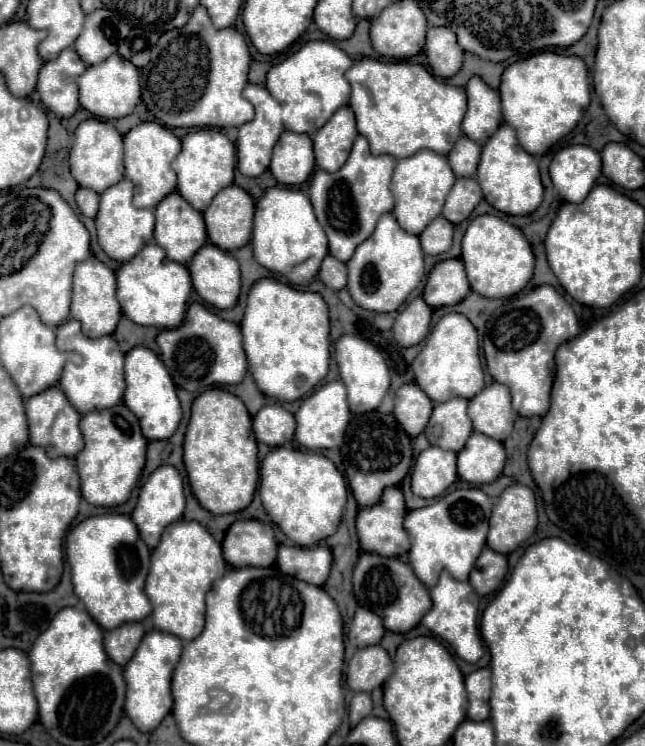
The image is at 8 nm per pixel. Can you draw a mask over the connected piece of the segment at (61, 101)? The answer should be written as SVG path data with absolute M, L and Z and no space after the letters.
M65 49L57 59L47 61L39 71L37 91L43 105L57 117L71 117L79 111L77 77L87 69L73 49Z

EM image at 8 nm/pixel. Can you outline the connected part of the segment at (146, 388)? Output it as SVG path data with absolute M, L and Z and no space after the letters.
M133 347L125 355L125 381L127 381L127 389L123 401L139 419L143 435L149 441L169 439L177 431L183 411L177 399L177 387L171 375L167 373L167 369L163 367L163 361L147 347Z

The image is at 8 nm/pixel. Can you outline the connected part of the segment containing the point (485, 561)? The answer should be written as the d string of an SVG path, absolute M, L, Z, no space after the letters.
M485 547L481 551L479 559L475 561L475 567L469 575L469 583L471 583L471 587L475 587L477 595L489 595L501 587L505 575L507 575L505 555Z

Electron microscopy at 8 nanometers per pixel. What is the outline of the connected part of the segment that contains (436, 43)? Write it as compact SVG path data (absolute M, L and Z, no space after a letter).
M429 27L425 43L427 61L437 77L453 77L463 63L463 49L457 43L457 35L449 27Z

